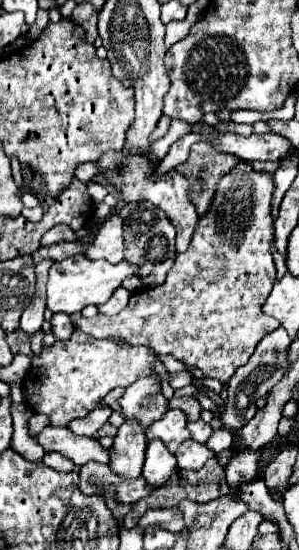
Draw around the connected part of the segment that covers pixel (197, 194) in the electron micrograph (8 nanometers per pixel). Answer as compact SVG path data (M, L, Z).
M195 142L191 146L187 162L175 170L189 180L189 200L195 204L199 216L207 214L217 190L217 182L239 162L243 160L217 150L211 142Z

